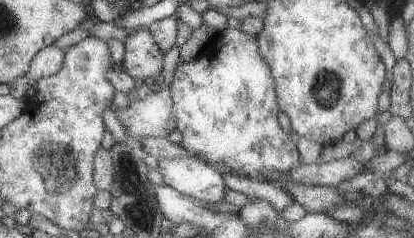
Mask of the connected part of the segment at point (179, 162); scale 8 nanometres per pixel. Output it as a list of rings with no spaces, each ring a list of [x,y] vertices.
[[[178,156],[157,160],[157,170],[163,183],[179,194],[199,202],[224,201],[227,188],[218,172],[210,163],[196,156]]]

